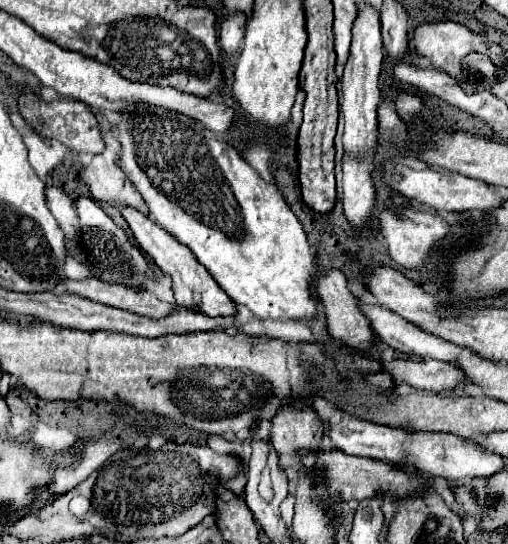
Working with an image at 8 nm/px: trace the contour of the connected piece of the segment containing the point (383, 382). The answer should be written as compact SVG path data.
M375 373L375 375L367 377L367 381L371 381L373 385L377 385L383 391L389 391L393 387L393 381L391 381L391 377L387 373Z

